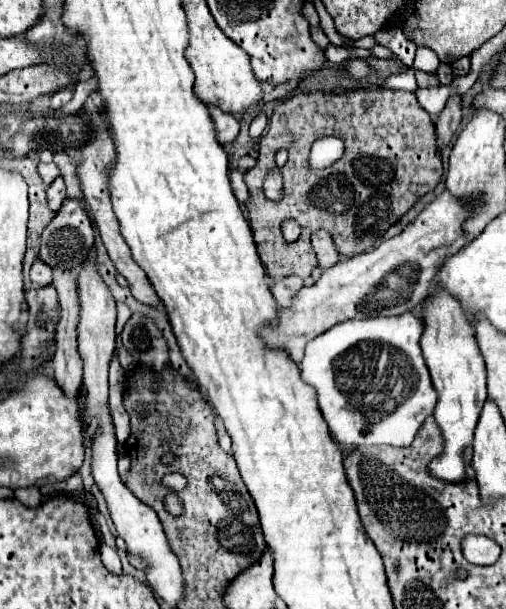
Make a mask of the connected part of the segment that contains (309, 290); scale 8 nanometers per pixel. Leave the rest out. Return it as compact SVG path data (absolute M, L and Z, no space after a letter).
M443 191L429 205L421 209L415 221L411 221L399 235L383 241L379 247L367 253L357 253L351 259L341 259L333 267L321 273L321 279L303 287L291 307L281 307L273 325L265 325L259 339L273 349L285 349L293 363L299 363L305 351L305 343L325 333L333 325L347 319L367 319L375 315L401 315L413 311L433 285L439 263L461 249L467 243L463 223L471 217L471 211L481 207L481 195L457 199Z

